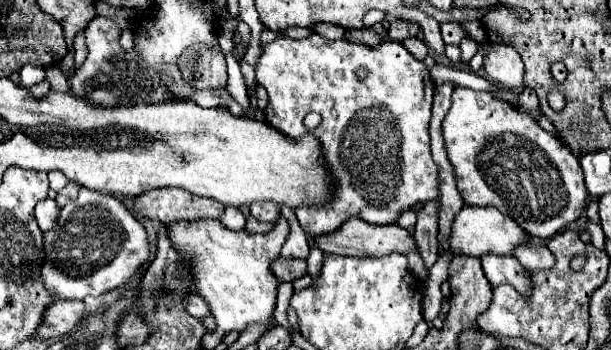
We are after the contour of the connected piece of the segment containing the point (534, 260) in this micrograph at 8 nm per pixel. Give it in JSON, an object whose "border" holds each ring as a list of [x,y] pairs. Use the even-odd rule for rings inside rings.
{"border":[[[533,240],[519,244],[513,250],[513,256],[521,262],[525,270],[547,270],[555,262],[555,258],[551,258],[551,252],[543,244],[539,246]]]}

